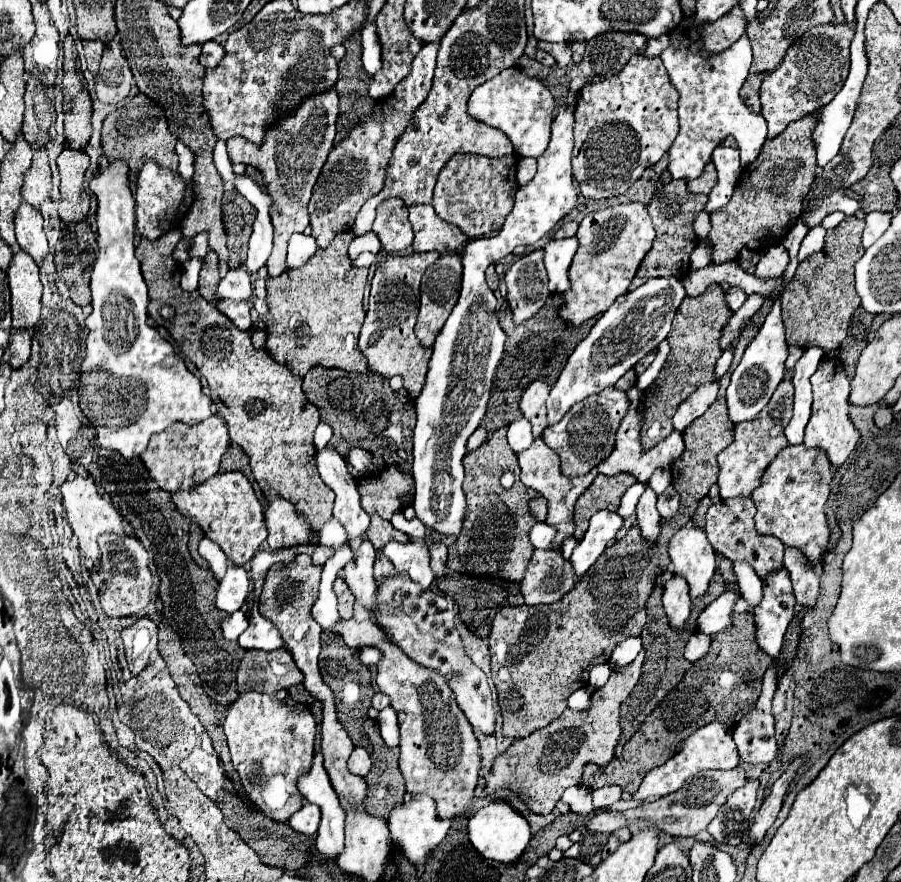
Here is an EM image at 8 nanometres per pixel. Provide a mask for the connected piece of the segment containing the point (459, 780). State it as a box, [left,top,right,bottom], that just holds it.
[377,641,481,819]

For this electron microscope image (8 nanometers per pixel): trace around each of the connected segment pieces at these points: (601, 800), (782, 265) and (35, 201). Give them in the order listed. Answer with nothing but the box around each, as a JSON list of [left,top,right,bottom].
[[593,785,623,809],[753,243,789,279],[21,173,51,209]]

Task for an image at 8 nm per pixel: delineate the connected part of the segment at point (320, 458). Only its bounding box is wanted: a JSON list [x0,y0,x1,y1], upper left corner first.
[317,445,371,541]

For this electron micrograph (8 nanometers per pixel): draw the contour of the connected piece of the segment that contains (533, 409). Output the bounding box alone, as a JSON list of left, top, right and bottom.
[519,379,549,437]

